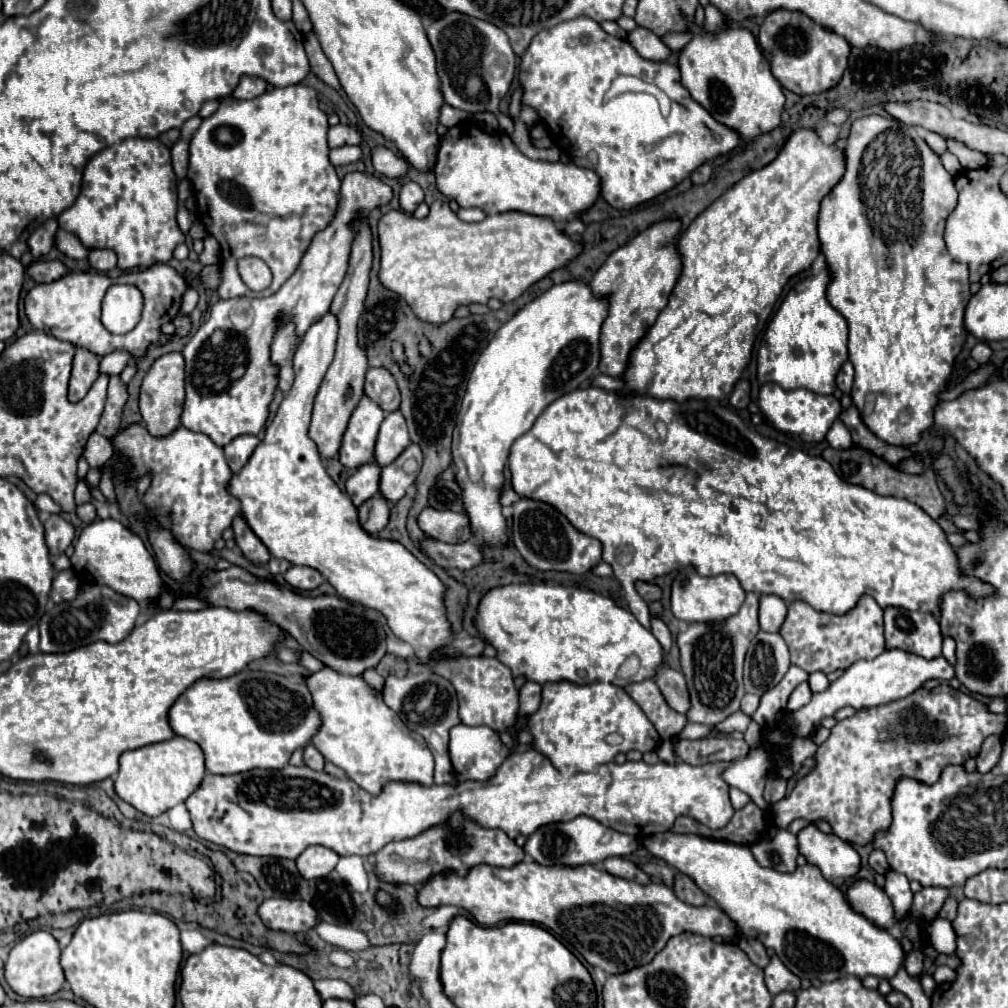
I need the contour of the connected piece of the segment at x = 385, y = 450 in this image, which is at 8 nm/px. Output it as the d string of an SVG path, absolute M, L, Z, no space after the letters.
M400 411L388 413L378 433L376 453L374 453L376 461L380 463L380 467L384 467L392 463L408 445L410 445L410 437L408 437L408 429L402 413Z

